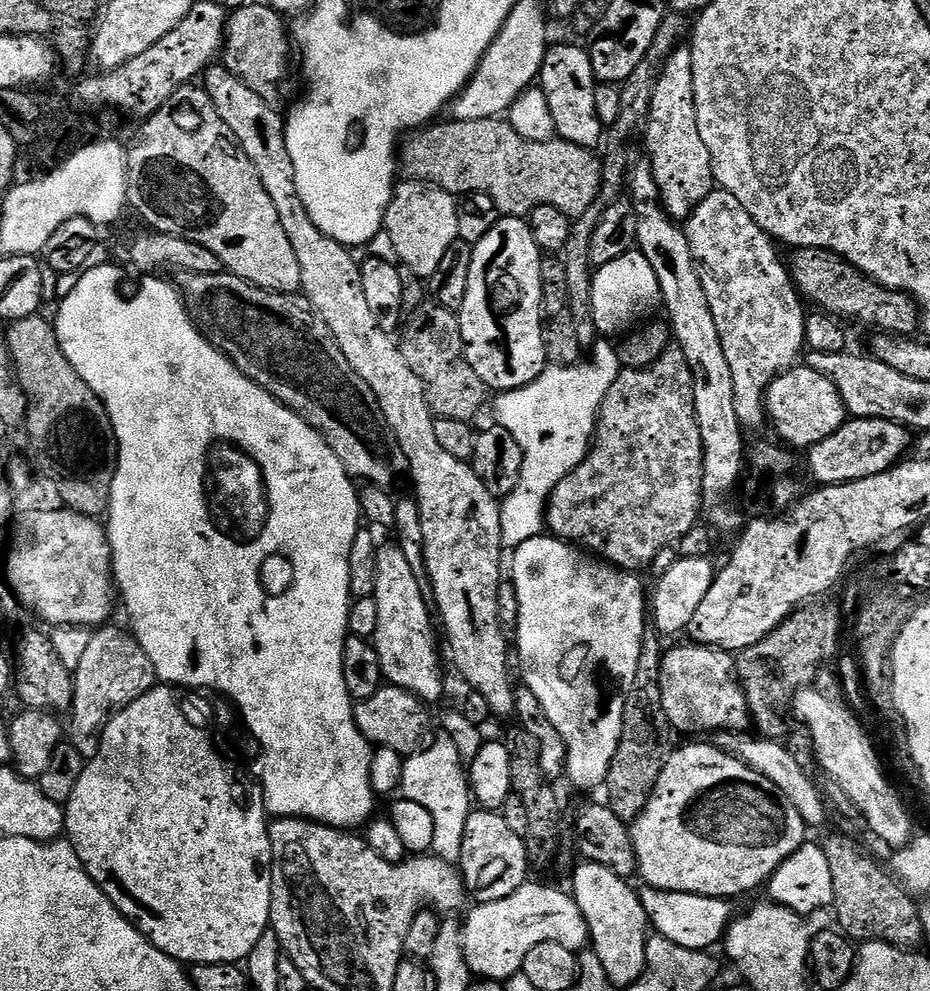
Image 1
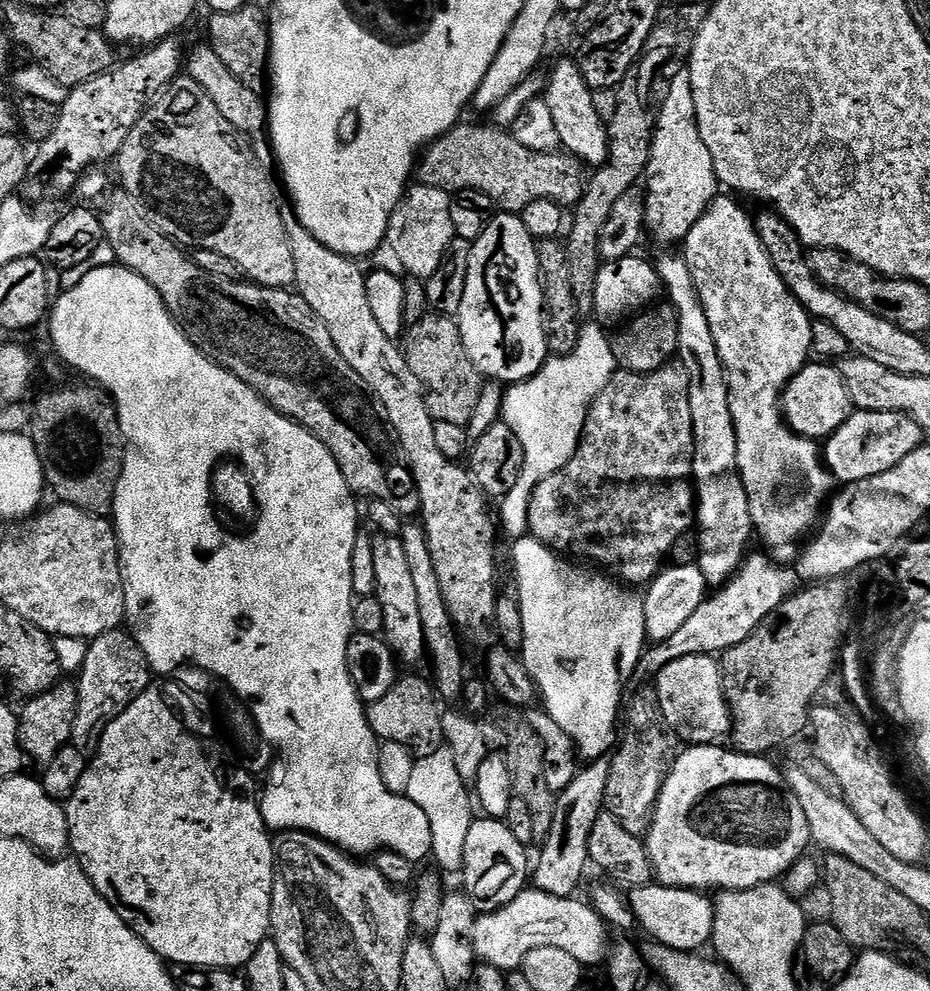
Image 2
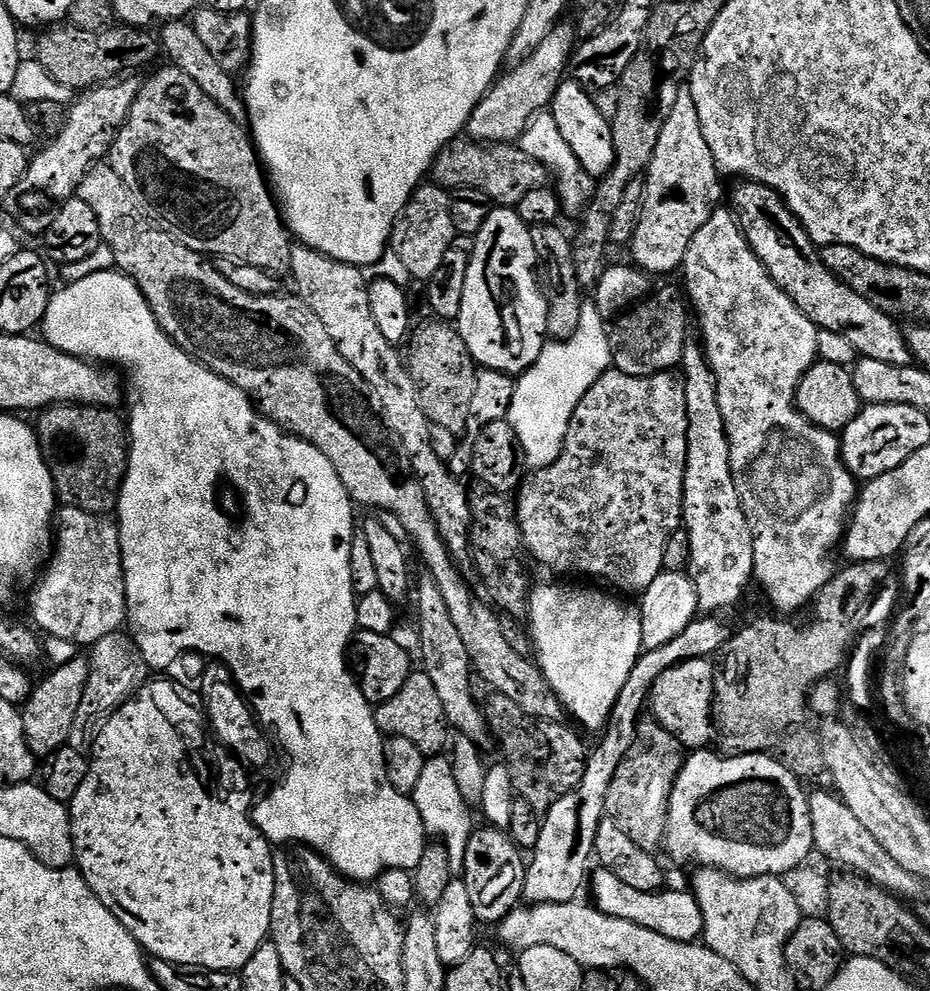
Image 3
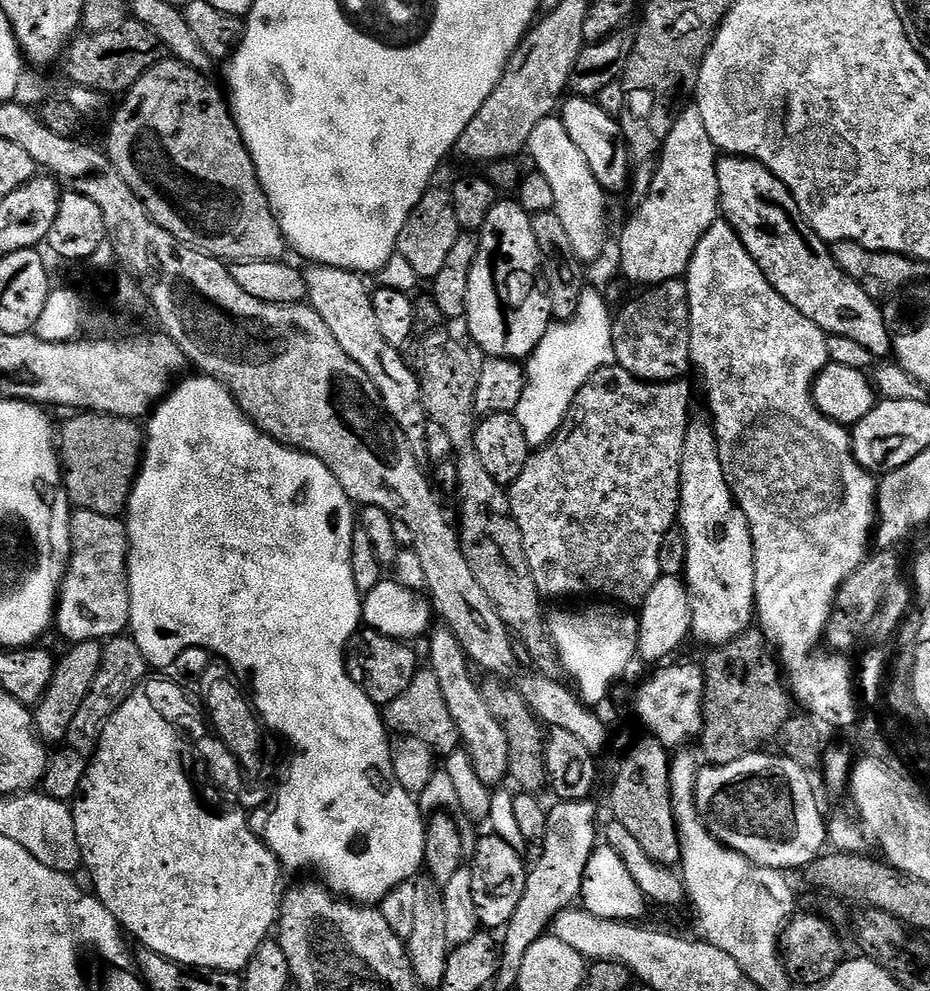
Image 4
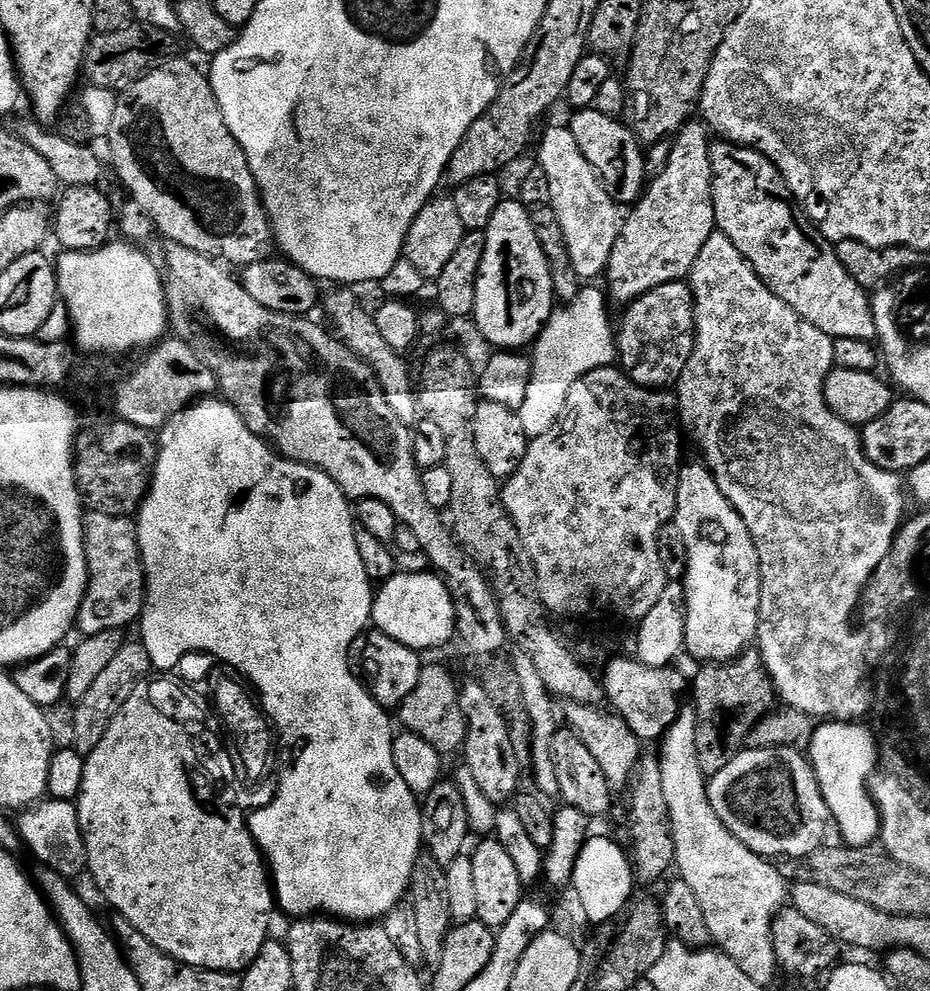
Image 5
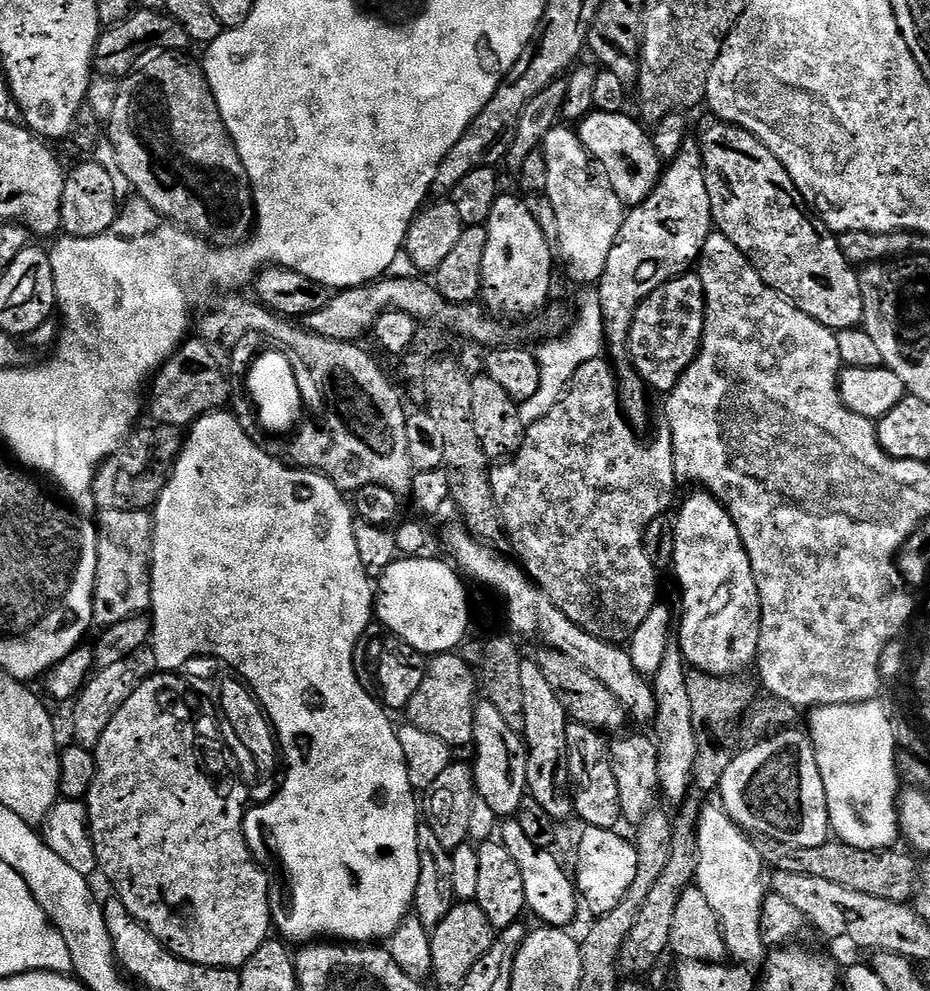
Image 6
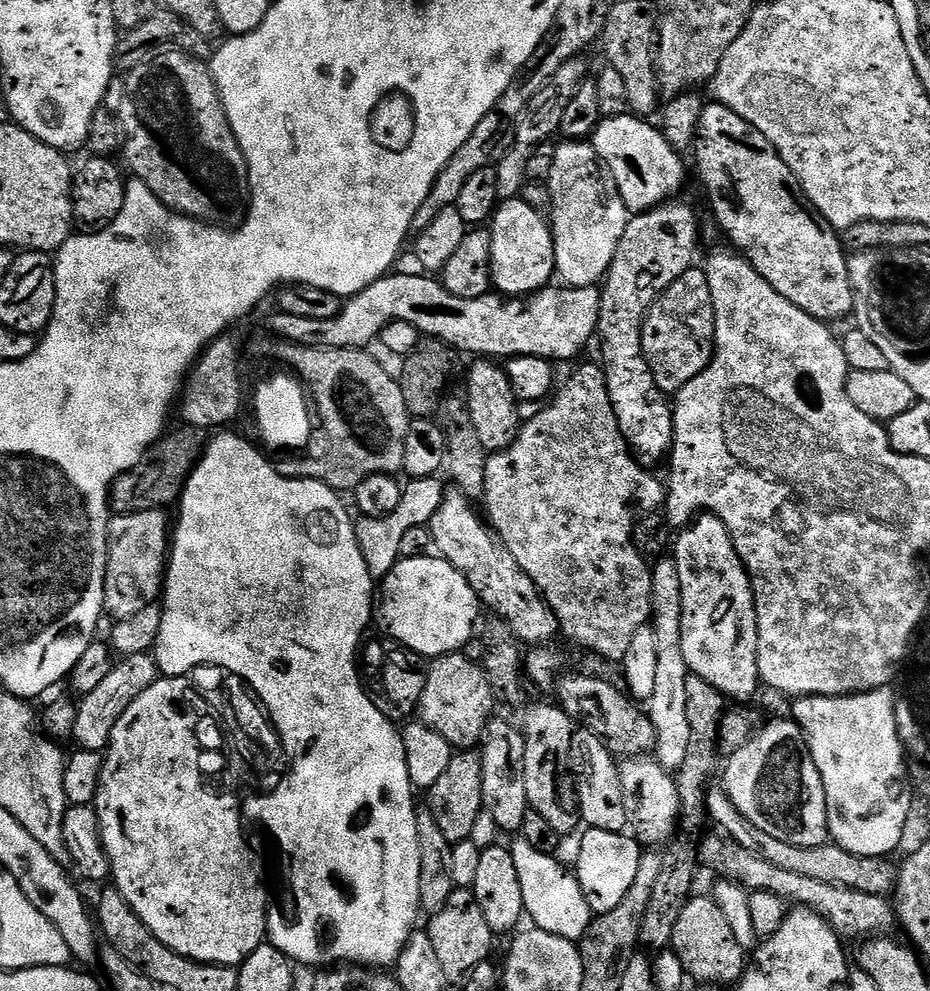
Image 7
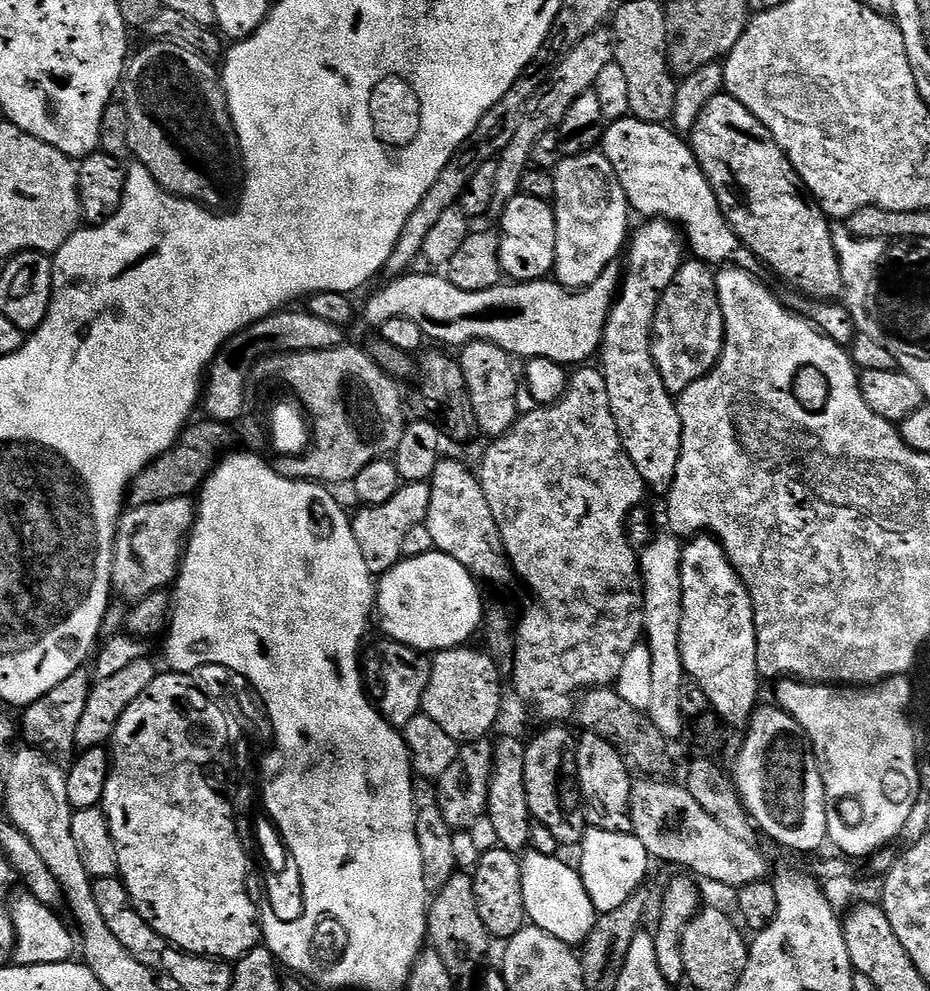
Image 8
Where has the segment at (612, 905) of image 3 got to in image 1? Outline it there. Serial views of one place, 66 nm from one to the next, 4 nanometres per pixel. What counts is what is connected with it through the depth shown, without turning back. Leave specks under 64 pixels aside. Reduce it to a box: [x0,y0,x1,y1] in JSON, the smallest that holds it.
[639,886,734,952]

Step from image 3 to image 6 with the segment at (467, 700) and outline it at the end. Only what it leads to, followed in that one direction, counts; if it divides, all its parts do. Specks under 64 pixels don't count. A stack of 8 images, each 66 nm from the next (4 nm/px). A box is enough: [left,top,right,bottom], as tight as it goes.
[471,699,529,818]

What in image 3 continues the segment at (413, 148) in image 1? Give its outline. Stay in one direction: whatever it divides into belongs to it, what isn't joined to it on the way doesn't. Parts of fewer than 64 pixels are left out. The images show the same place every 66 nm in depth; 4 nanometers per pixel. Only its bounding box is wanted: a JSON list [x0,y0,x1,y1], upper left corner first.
[431,138,550,206]

